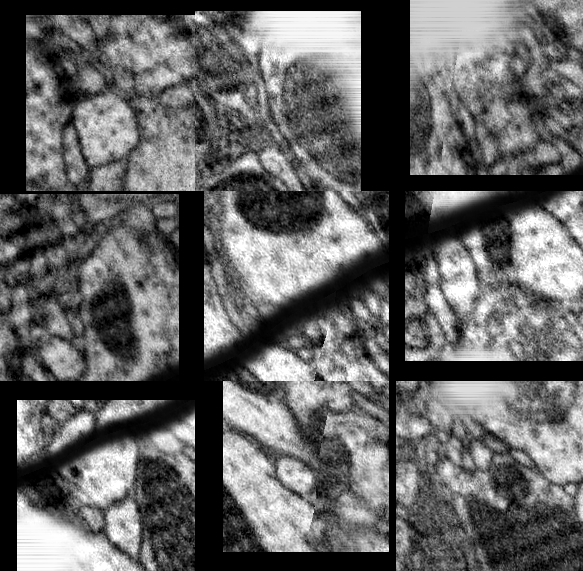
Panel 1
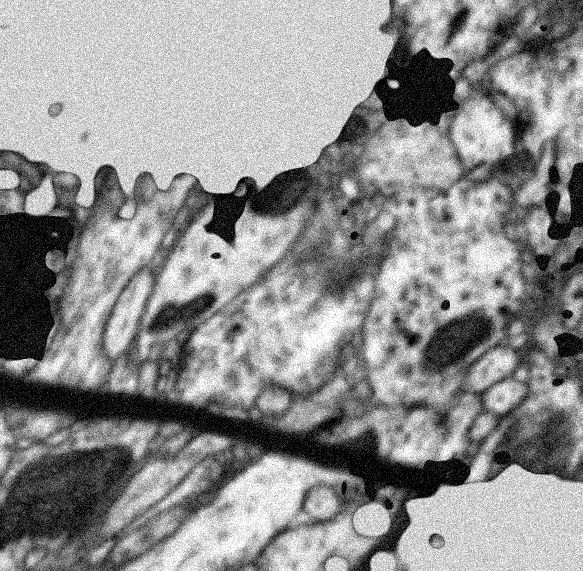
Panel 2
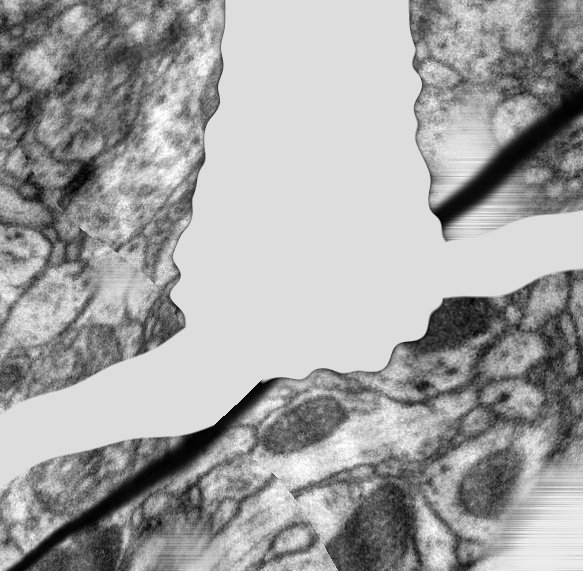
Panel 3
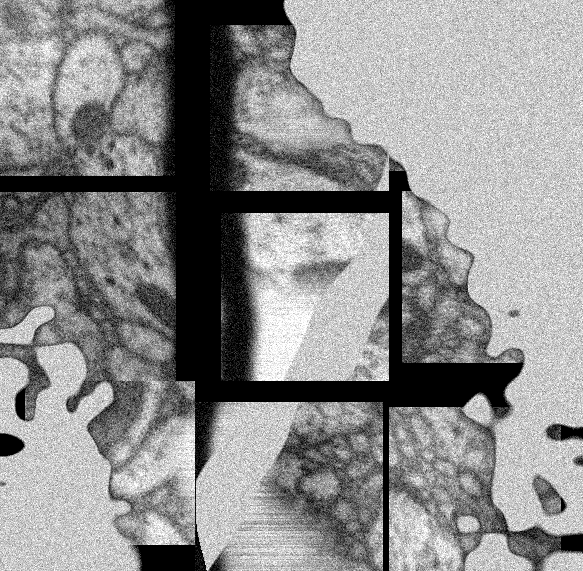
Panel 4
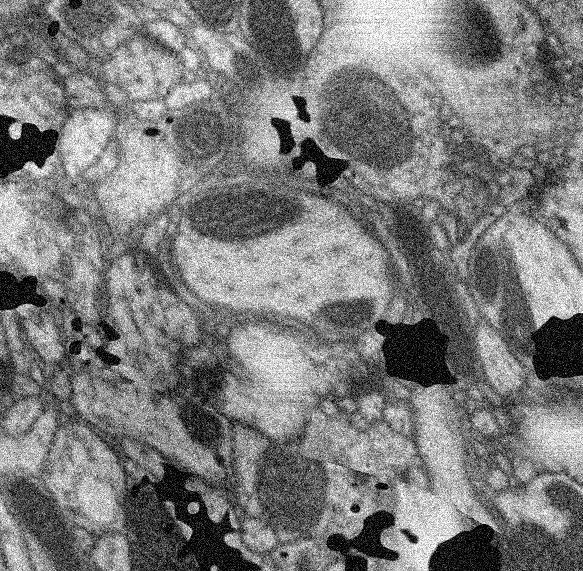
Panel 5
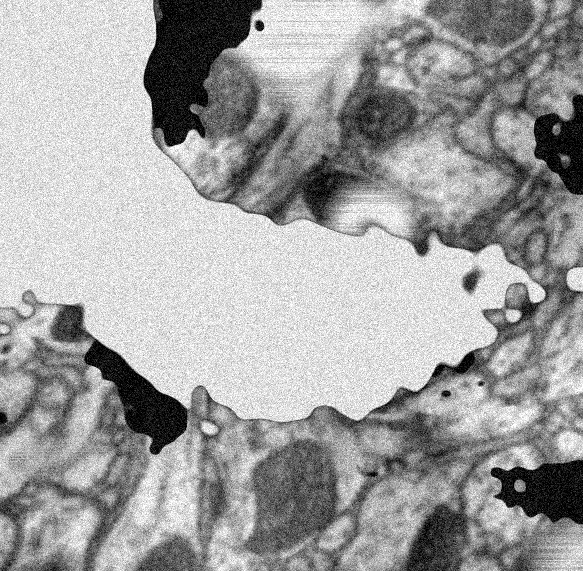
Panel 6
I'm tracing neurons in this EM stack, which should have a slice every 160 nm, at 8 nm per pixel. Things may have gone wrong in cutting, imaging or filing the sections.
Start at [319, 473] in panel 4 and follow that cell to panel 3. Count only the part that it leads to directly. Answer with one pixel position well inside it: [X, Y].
[236, 479]

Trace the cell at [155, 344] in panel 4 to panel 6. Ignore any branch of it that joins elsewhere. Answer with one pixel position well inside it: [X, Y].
[512, 356]

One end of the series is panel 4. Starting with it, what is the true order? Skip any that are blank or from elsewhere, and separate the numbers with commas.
4, 2, 3, 1, 5, 6

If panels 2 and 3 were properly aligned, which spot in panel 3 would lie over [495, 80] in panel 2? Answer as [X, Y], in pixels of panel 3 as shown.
[543, 72]

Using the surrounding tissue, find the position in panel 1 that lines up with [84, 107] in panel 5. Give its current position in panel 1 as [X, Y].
[93, 105]

